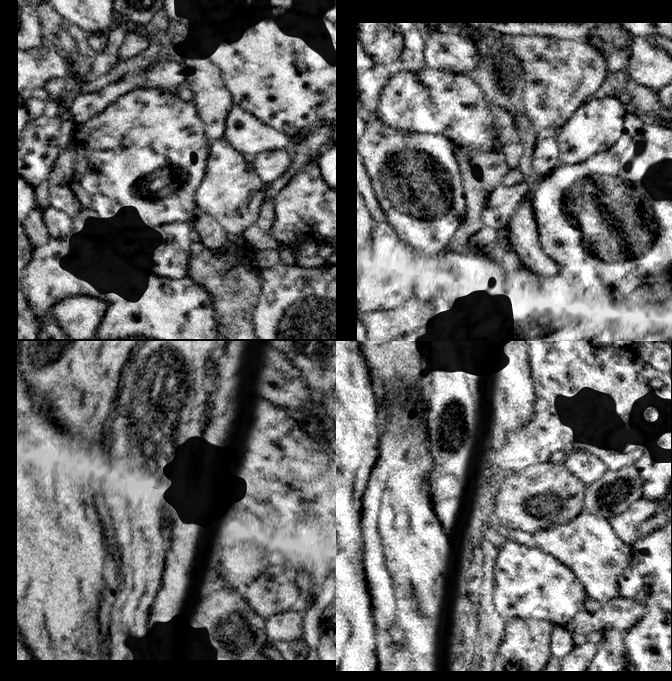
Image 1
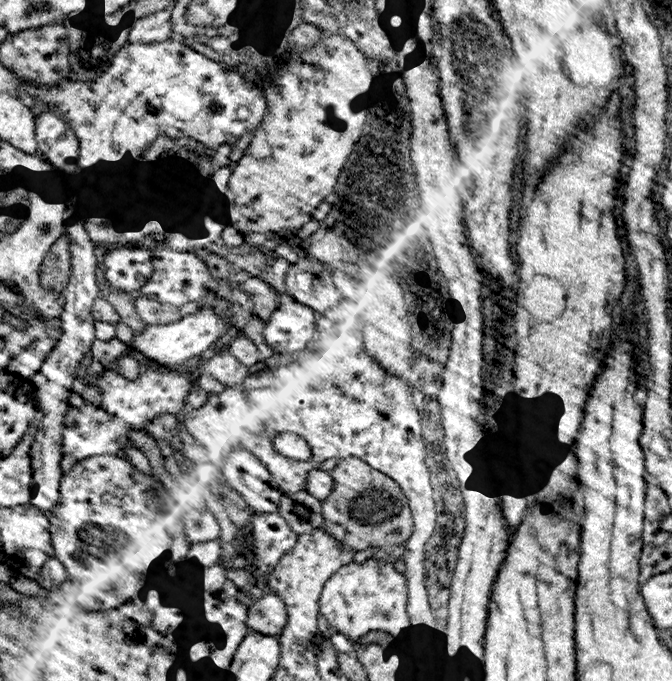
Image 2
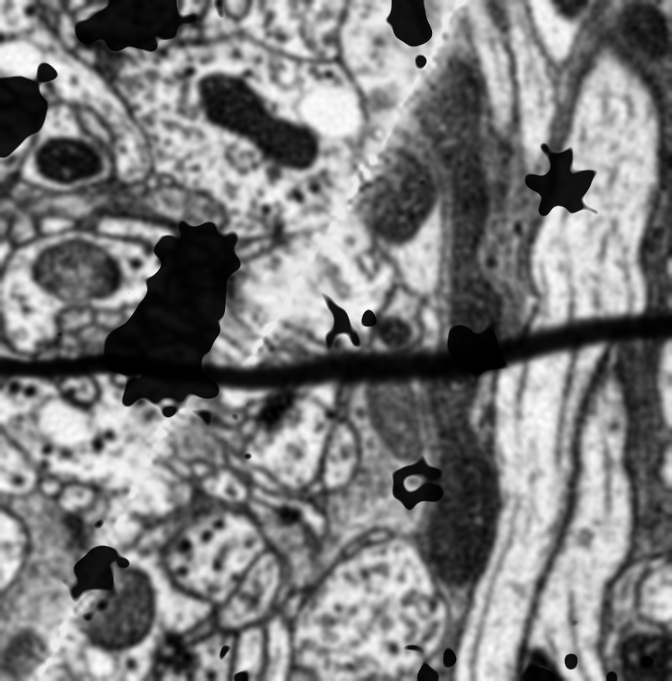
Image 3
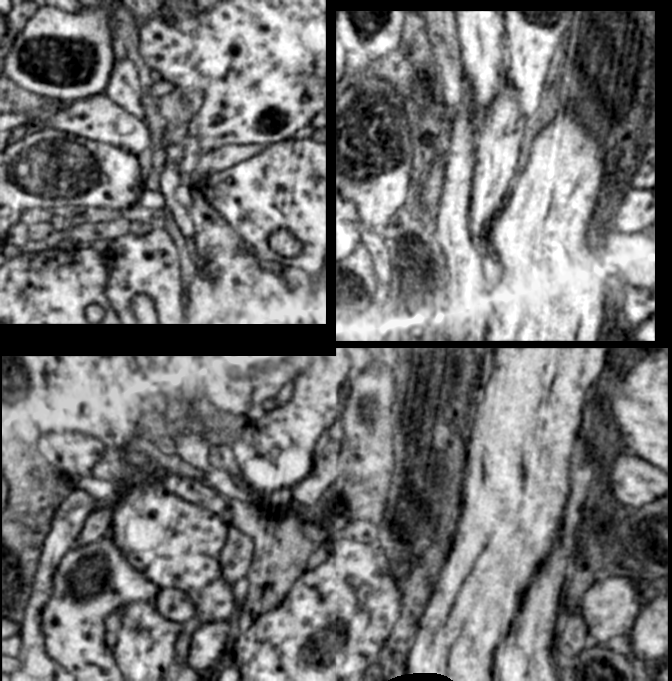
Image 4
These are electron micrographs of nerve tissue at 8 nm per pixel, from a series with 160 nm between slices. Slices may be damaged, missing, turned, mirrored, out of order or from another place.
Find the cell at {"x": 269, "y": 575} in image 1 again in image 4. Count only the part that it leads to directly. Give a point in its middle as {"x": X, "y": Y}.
{"x": 348, "y": 286}

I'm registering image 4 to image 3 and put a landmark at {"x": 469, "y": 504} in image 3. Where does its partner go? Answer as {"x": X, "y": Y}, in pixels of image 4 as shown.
{"x": 439, "y": 509}

